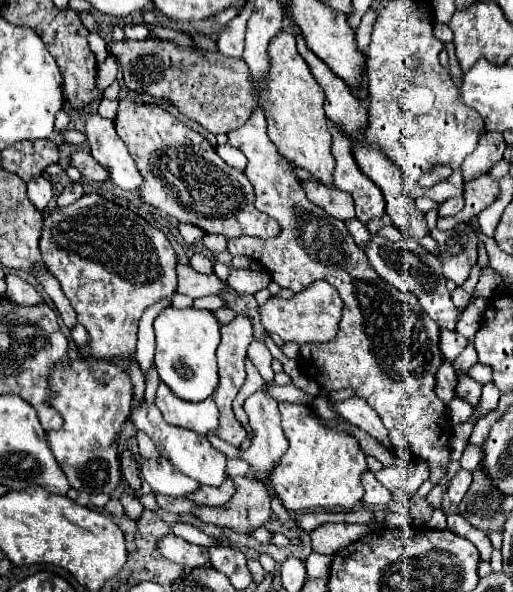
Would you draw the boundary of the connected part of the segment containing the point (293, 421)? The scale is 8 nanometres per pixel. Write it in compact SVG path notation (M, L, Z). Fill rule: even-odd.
M279 404L281 428L289 440L289 450L281 458L273 478L269 478L271 488L281 498L283 506L293 512L309 512L319 508L353 508L365 496L359 476L365 472L365 454L355 436L327 428L317 418L315 410L307 404Z

